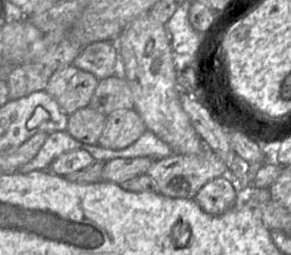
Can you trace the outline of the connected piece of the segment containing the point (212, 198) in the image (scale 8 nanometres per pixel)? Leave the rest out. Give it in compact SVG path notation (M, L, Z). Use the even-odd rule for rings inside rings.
M220 176L206 183L194 199L204 212L221 215L234 205L236 197L237 187L229 176Z

